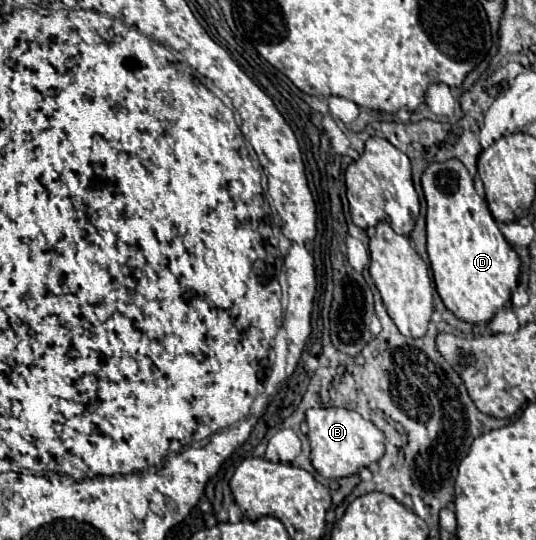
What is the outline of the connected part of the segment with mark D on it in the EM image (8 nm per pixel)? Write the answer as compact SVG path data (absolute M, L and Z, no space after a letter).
M445 160L445 162L433 162L421 176L423 194L427 200L427 254L429 264L433 270L435 288L445 302L445 306L461 320L471 324L483 324L489 322L497 310L501 310L515 290L515 284L519 282L519 256L515 250L503 240L503 234L493 220L485 200L475 192L473 178L463 166L461 160Z

